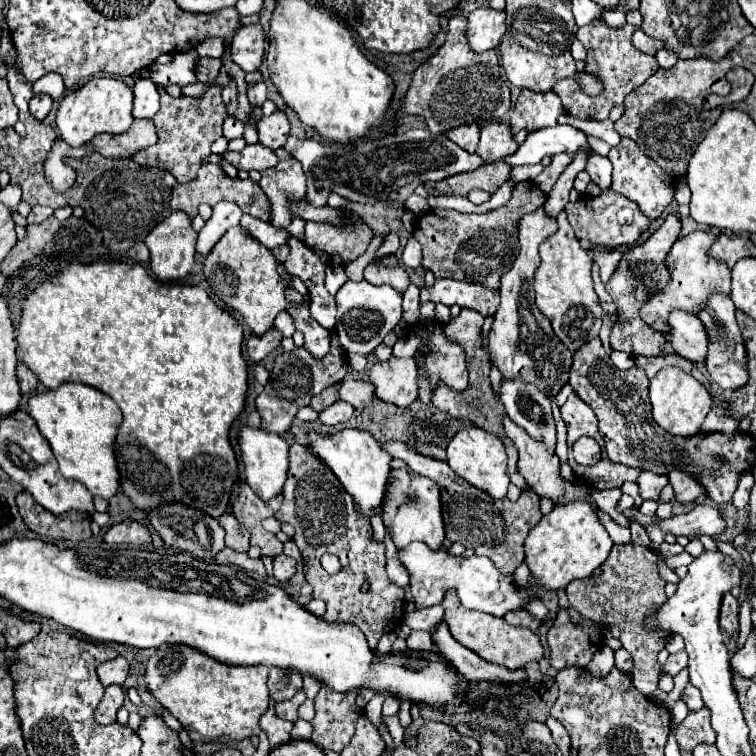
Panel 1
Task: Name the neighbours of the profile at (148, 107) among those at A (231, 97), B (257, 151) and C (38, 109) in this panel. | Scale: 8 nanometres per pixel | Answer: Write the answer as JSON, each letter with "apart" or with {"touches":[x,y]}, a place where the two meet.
{"A":"apart","B":"apart","C":"apart"}

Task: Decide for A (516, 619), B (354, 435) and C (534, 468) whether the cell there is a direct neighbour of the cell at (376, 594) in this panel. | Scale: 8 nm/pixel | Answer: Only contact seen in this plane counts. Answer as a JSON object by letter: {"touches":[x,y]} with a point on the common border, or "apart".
{"A":"apart","B":{"touches":[336,479]},"C":"apart"}

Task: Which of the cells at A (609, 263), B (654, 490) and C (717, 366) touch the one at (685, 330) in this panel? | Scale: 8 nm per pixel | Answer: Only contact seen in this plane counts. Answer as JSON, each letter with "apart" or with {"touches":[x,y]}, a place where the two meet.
{"A":"apart","B":"apart","C":{"touches":[707,336]}}

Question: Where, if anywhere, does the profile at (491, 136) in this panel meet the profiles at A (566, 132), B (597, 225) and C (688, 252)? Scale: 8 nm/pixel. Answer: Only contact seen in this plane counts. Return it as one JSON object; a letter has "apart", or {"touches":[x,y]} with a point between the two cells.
{"A":{"touches":[512,154]},"B":"apart","C":"apart"}

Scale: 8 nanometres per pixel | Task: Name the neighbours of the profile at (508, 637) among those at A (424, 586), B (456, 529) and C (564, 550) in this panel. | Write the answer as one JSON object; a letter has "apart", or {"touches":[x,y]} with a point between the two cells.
{"A":{"touches":[469,608]},"B":"apart","C":"apart"}

